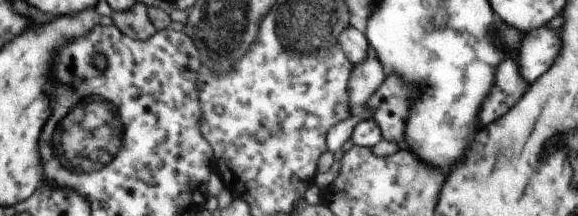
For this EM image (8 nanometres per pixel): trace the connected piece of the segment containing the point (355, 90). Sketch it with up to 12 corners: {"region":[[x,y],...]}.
{"region":[[374,52],[352,68],[351,112],[382,85],[387,72]]}

